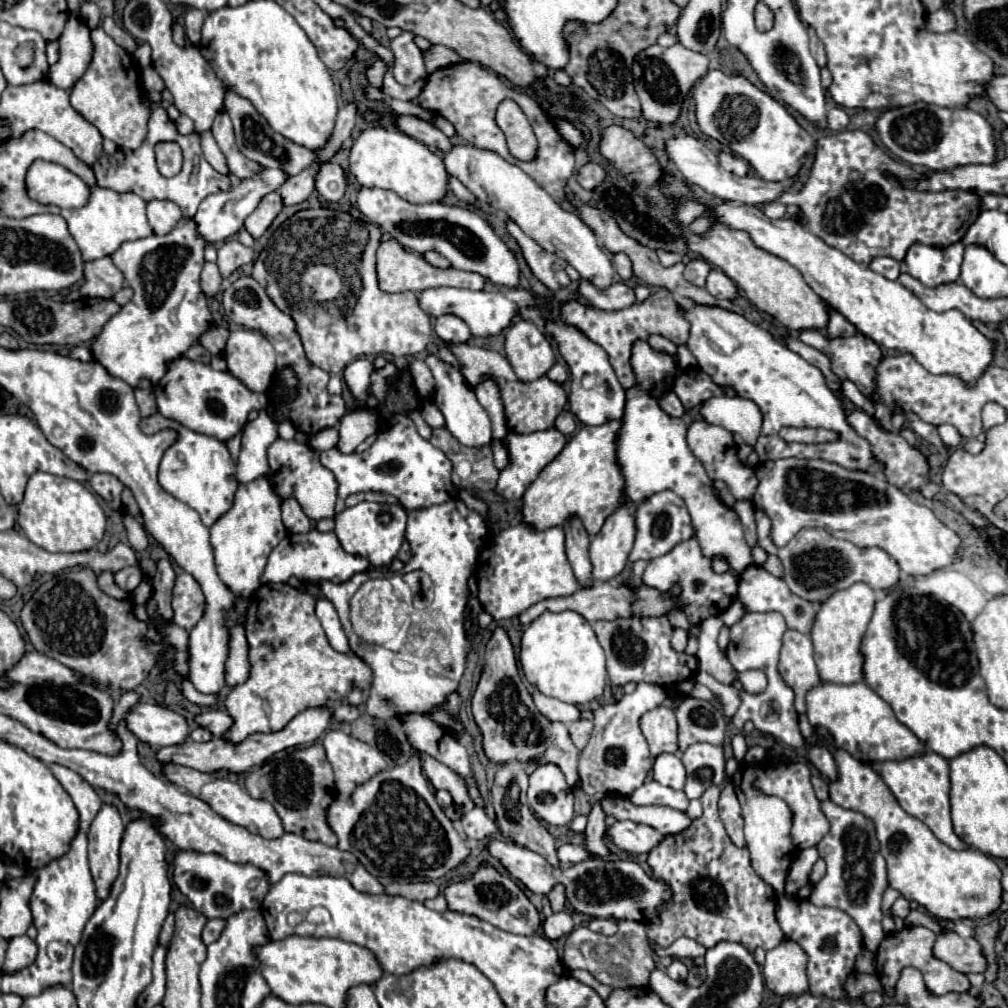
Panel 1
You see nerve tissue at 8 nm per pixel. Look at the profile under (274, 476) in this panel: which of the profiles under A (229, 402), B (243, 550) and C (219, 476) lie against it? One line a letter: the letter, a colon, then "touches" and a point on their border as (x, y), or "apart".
A: apart
B: touches (272, 487)
C: apart

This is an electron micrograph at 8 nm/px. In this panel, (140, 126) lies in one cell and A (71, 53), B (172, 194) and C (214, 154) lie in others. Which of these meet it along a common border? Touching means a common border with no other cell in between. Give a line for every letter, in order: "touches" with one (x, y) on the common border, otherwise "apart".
A: touches (90, 60)
B: touches (145, 135)
C: apart

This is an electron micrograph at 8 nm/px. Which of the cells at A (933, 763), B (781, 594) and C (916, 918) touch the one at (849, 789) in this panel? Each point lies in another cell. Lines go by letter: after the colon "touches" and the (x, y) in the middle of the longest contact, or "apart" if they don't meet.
A: touches (913, 815)
B: apart
C: touches (931, 914)

